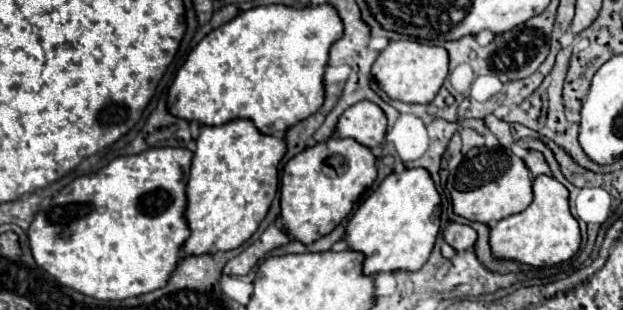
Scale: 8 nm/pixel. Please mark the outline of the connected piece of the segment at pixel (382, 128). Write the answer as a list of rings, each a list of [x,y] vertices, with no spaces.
[[[360,101],[342,113],[336,133],[352,137],[370,149],[380,147],[386,135],[386,115],[376,103]]]

